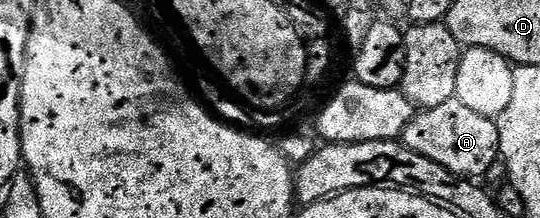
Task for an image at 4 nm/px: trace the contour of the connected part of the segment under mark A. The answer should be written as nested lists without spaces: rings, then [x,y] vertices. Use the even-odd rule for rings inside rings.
[[[458,98],[446,101],[446,105],[438,105],[429,111],[421,110],[406,125],[402,136],[405,147],[414,153],[450,169],[450,173],[463,175],[473,181],[487,176],[488,170],[497,166],[500,159],[500,138],[496,120],[482,117],[482,113],[474,113],[467,105],[462,105]]]

